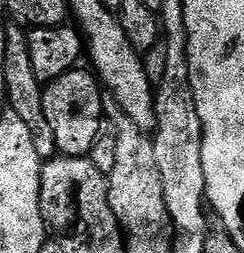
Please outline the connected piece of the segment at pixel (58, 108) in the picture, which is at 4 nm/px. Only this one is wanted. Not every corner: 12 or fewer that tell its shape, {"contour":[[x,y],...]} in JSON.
{"contour":[[91,70],[43,88],[61,155],[92,154],[106,103]]}

